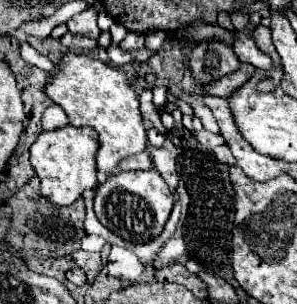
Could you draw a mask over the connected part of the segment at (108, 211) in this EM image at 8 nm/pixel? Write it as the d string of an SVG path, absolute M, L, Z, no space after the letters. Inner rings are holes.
M158 170L118 172L96 188L94 212L98 220L116 236L132 244L144 244L162 234L174 206L172 190L166 186Z

